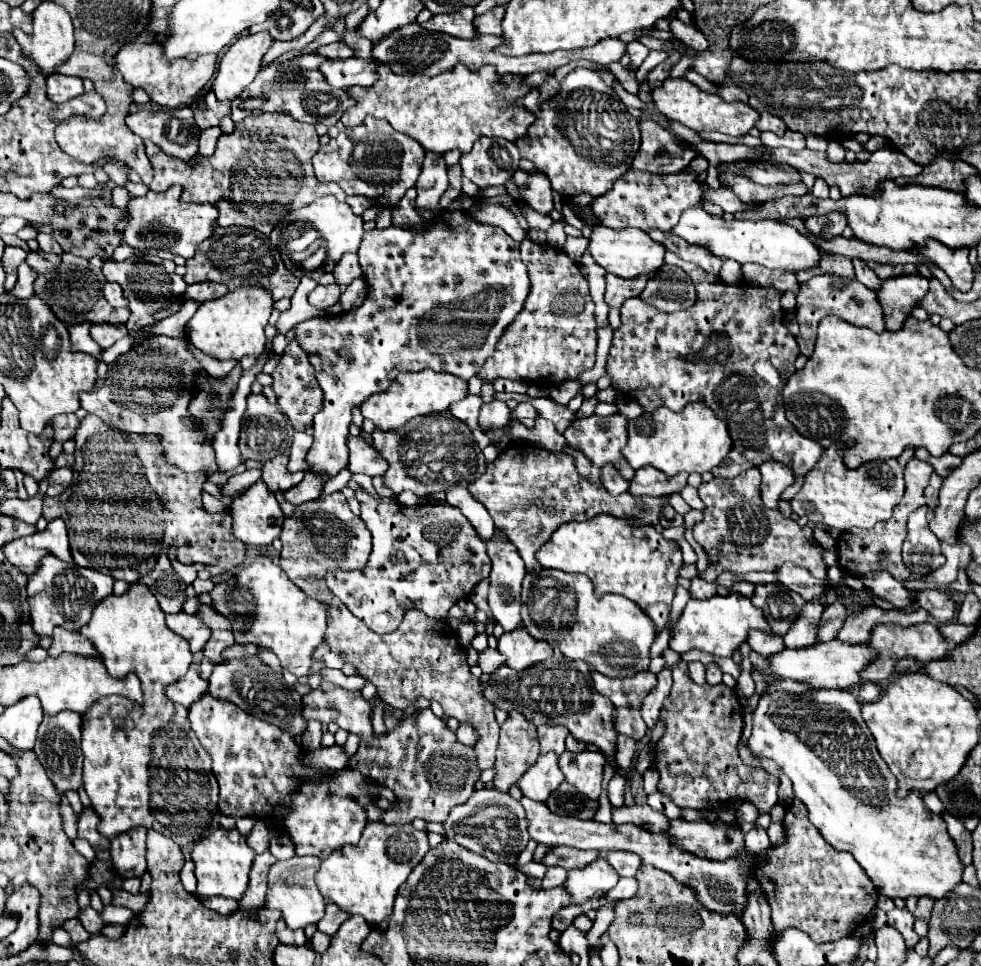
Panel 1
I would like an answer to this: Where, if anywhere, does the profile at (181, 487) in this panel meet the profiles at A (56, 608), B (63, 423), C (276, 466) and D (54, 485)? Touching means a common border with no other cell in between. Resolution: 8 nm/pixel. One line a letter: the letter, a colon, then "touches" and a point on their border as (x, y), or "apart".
A: touches (94, 569)
B: touches (76, 429)
C: apart
D: touches (66, 489)

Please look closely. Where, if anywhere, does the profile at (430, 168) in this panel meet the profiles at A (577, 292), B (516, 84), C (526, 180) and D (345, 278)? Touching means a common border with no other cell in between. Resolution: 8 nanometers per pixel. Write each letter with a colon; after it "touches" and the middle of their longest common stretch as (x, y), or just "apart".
A: apart
B: touches (433, 151)
C: apart
D: apart

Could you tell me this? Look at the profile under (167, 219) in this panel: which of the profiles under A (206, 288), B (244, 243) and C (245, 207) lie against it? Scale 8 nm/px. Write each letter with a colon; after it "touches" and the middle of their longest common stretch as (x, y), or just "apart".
A: apart
B: touches (195, 251)
C: touches (189, 200)

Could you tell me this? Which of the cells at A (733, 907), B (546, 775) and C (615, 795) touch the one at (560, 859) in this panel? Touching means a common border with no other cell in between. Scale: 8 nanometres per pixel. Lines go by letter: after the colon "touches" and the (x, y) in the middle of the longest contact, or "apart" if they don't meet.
A: touches (576, 848)
B: apart
C: apart

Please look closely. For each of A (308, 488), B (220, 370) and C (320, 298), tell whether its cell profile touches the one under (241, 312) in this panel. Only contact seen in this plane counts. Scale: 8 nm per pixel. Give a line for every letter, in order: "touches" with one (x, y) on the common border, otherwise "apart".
A: apart
B: touches (211, 355)
C: apart

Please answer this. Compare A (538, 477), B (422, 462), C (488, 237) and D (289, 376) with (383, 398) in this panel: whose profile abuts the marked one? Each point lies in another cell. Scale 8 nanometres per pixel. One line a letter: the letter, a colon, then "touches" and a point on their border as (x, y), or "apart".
A: apart
B: touches (410, 420)
C: touches (415, 371)
D: apart

